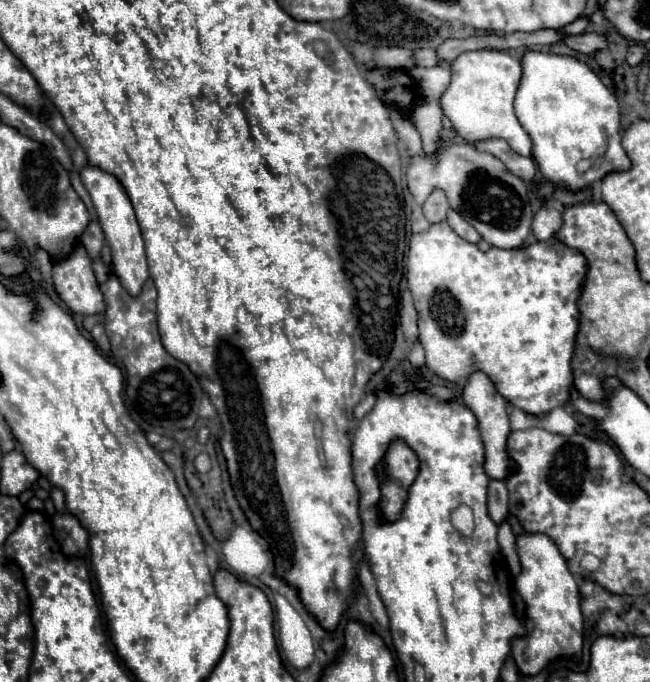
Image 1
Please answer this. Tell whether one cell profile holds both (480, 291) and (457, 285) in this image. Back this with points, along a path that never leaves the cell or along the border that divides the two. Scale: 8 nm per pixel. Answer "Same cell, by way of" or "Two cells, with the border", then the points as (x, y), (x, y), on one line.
Same cell, by way of (478, 294)

